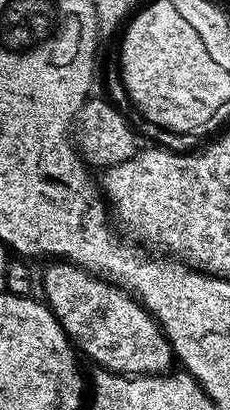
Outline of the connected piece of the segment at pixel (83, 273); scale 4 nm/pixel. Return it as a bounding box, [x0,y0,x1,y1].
[43,260,173,375]

